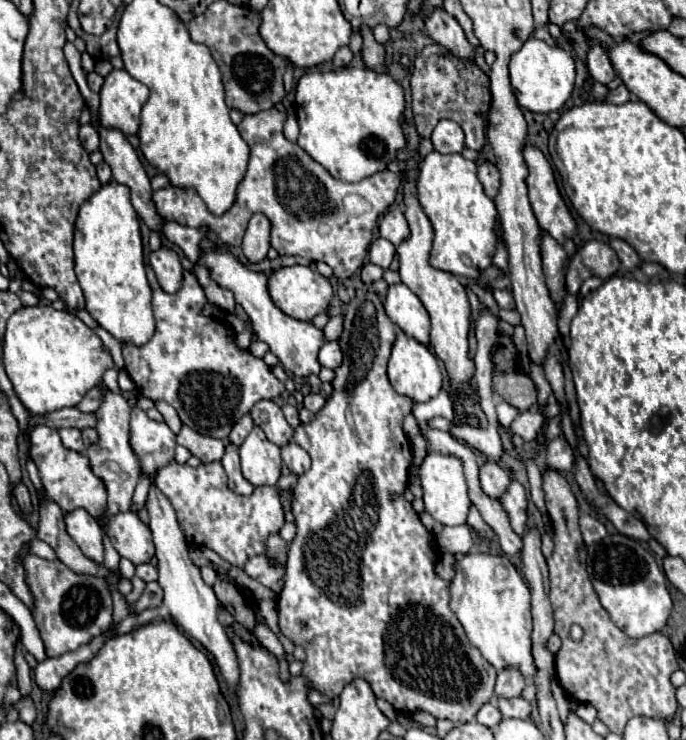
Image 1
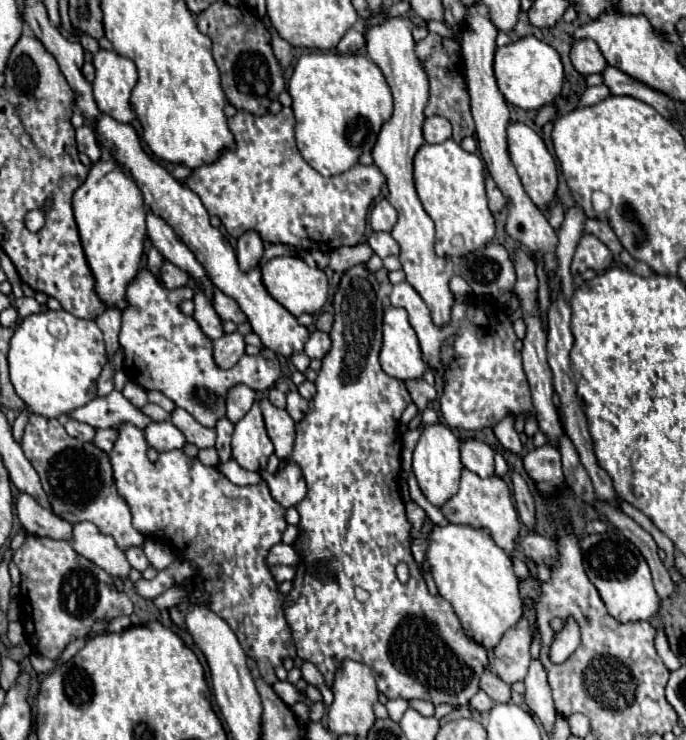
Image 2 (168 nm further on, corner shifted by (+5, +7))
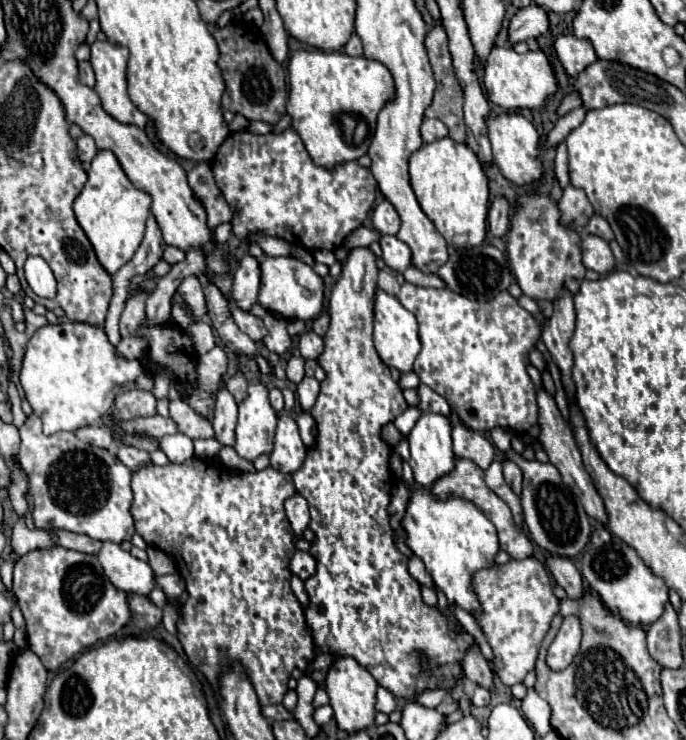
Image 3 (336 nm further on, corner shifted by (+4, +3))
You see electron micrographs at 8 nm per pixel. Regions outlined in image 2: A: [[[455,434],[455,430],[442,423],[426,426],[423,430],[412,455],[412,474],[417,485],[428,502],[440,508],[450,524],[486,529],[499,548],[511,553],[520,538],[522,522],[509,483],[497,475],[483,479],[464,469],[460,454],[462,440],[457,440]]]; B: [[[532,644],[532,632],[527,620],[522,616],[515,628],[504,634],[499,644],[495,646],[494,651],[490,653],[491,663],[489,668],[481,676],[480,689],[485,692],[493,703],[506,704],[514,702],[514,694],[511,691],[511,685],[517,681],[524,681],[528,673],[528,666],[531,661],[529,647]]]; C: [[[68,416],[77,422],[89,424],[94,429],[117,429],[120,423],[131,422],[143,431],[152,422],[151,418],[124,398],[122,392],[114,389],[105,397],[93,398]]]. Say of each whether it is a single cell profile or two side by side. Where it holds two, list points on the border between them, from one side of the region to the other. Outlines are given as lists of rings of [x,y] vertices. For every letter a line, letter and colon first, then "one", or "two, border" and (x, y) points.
A: two, border (463, 468), (460, 474), (458, 489), (440, 509)
B: two, border (489, 667), (501, 680), (510, 685)
C: one

